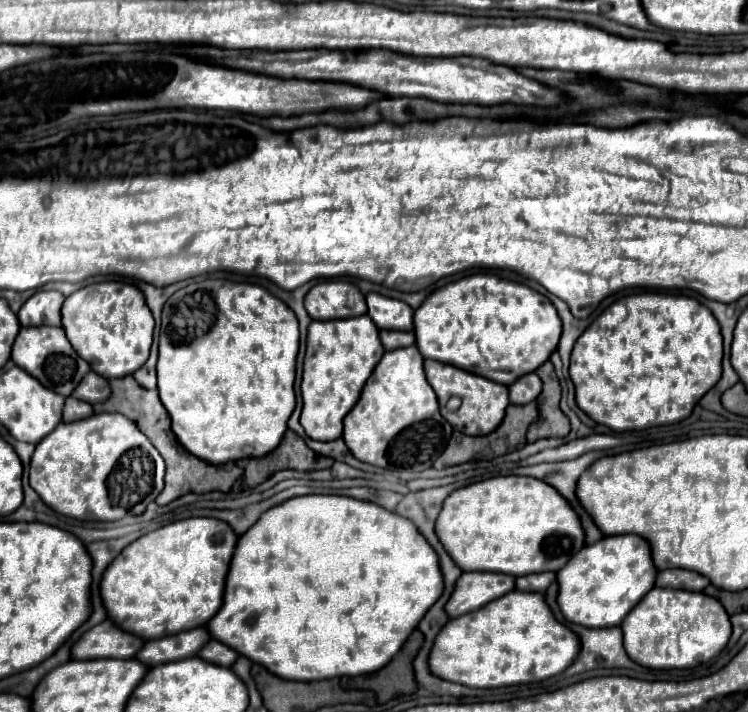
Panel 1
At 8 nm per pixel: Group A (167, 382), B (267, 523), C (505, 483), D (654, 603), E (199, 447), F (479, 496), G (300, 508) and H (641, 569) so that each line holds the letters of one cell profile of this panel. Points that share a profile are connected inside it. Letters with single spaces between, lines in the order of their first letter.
A E
B G
C F
D
H

